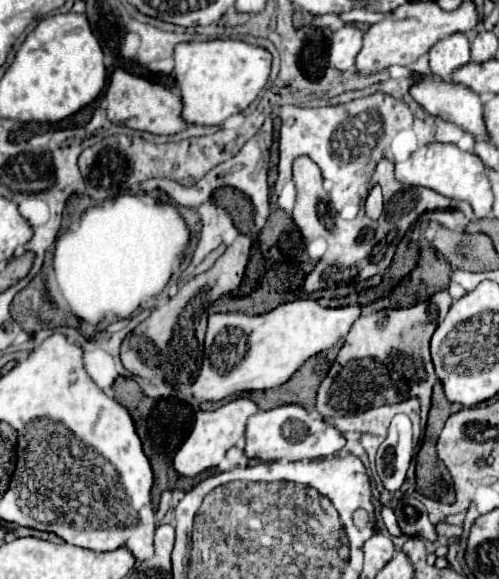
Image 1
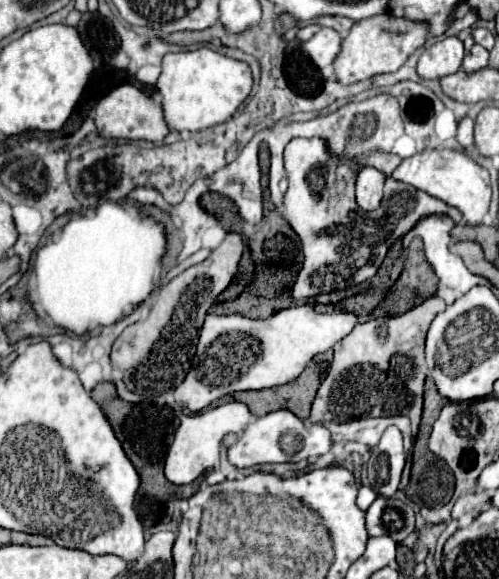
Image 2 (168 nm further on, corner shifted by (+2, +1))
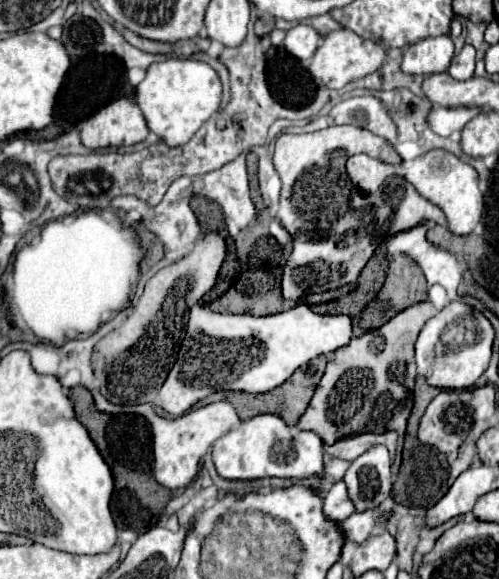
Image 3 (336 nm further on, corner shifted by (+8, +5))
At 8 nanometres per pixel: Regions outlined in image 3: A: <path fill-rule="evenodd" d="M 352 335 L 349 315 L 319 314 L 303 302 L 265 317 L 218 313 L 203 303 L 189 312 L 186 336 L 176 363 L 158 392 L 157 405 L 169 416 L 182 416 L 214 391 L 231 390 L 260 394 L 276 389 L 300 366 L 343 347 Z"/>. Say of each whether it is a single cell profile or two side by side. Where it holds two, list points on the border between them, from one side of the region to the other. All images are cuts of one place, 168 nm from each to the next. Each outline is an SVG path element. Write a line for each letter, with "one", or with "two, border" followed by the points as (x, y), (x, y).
A: one

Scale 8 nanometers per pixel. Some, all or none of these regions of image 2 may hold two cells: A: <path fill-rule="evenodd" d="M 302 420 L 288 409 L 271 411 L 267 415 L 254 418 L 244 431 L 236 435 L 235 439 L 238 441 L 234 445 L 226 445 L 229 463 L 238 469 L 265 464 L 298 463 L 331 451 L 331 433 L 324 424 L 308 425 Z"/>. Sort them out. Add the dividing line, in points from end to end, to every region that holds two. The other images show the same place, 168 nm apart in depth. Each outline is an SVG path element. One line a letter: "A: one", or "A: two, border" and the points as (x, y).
A: one

